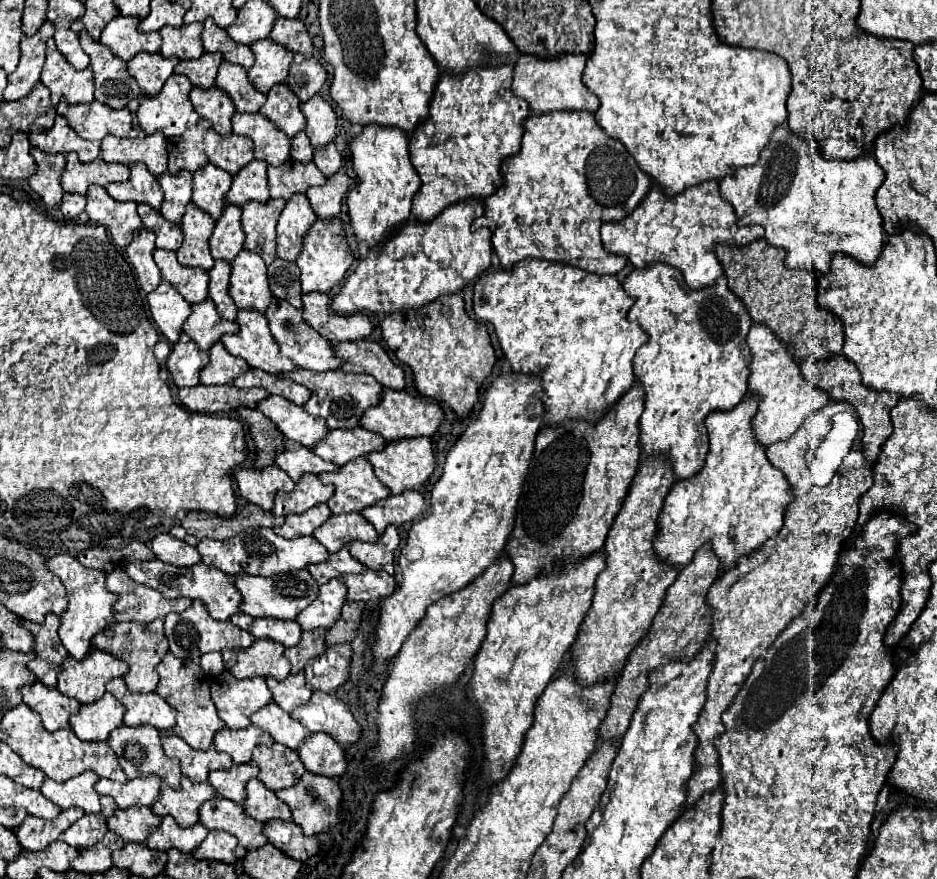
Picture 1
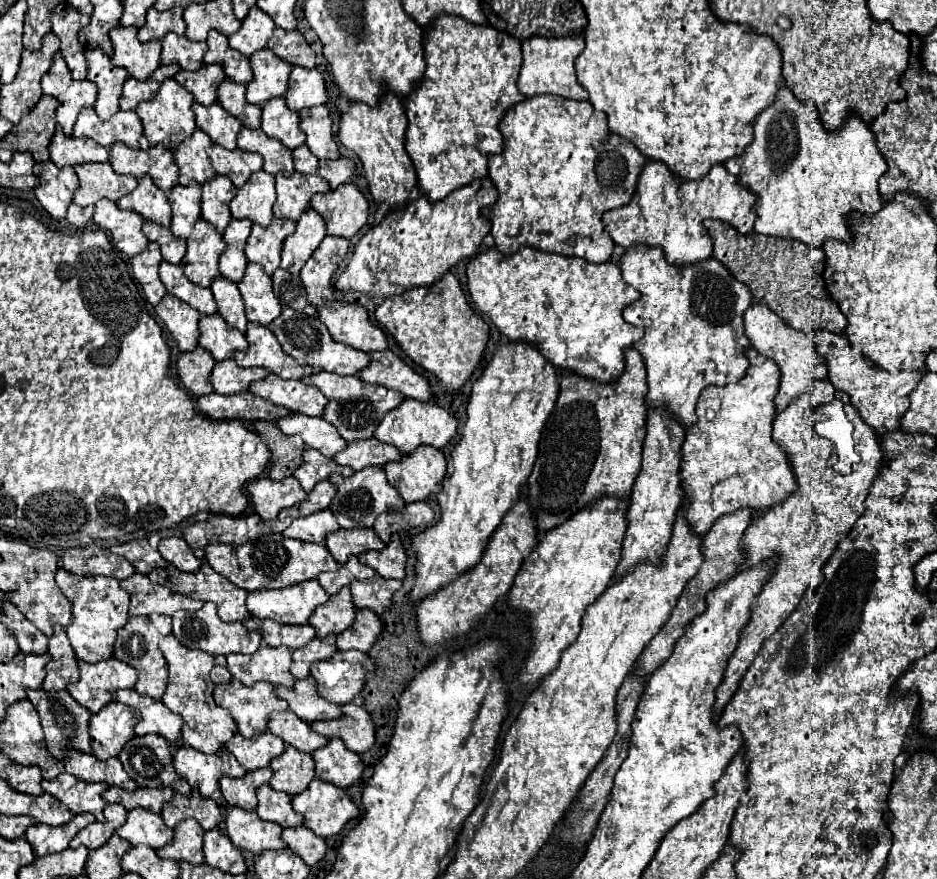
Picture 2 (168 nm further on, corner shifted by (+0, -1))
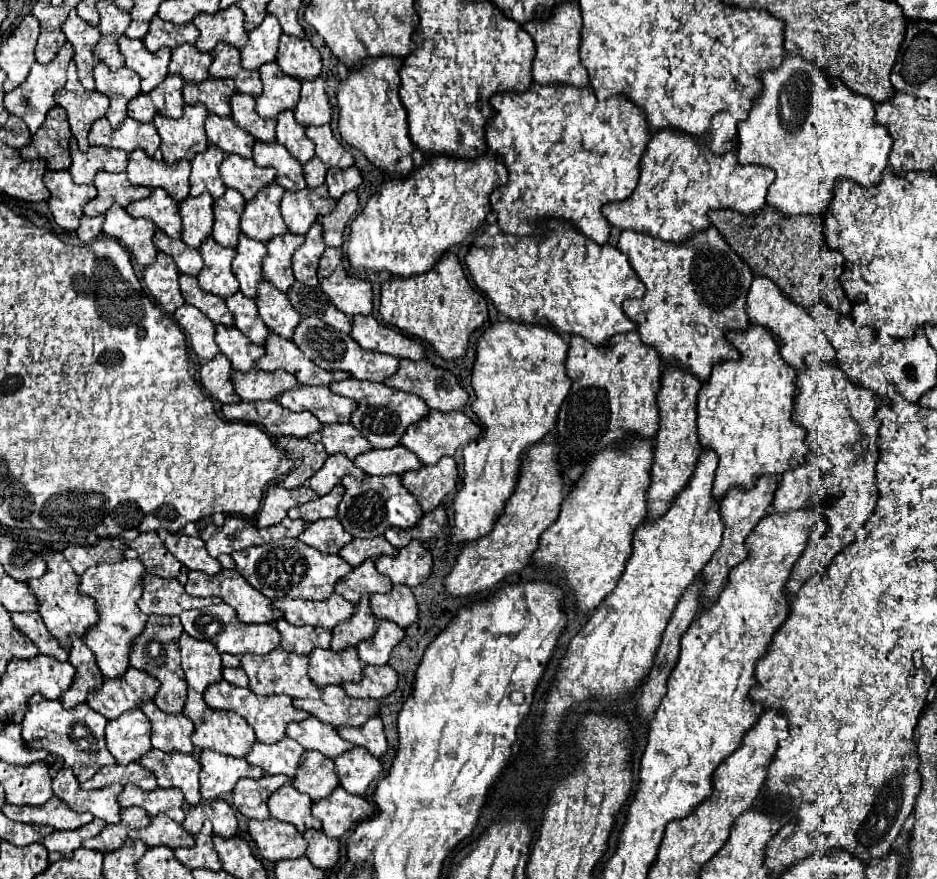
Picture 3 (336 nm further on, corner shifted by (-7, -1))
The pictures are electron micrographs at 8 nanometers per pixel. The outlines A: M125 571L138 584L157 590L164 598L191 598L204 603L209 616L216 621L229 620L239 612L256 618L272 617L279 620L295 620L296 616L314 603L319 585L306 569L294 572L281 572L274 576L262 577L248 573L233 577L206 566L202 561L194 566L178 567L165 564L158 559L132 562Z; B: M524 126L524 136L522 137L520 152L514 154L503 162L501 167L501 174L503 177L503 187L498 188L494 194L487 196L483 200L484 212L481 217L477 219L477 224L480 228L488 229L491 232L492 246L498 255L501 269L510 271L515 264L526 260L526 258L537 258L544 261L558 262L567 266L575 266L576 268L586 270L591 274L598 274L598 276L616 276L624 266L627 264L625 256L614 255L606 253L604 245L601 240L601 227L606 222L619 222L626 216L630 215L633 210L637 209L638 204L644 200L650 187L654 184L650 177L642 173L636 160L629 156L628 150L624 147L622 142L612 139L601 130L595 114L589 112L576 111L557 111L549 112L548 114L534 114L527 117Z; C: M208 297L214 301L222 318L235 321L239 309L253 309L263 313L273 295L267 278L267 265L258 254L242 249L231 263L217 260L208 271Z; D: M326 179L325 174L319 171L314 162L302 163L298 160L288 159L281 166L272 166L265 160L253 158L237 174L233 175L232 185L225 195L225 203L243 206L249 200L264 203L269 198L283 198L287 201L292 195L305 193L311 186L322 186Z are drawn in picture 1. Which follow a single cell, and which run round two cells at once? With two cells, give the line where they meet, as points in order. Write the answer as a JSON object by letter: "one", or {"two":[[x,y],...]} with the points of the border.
{"A":{"two":[[231,577],[230,579],[240,596],[239,611]]},"B":"one","C":{"two":[[230,263],[228,292],[238,309]]},"D":{"two":[[269,165],[266,168],[266,180],[270,197]]}}

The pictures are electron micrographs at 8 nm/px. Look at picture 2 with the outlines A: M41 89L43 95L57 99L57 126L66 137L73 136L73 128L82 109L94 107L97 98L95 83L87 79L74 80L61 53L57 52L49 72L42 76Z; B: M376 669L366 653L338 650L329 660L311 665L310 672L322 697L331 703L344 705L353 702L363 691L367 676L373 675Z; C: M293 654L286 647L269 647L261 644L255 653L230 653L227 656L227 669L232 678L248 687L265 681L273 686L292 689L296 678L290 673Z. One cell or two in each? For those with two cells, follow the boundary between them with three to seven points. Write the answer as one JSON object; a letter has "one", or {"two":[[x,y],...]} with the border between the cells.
{"A":"one","B":"one","C":"one"}

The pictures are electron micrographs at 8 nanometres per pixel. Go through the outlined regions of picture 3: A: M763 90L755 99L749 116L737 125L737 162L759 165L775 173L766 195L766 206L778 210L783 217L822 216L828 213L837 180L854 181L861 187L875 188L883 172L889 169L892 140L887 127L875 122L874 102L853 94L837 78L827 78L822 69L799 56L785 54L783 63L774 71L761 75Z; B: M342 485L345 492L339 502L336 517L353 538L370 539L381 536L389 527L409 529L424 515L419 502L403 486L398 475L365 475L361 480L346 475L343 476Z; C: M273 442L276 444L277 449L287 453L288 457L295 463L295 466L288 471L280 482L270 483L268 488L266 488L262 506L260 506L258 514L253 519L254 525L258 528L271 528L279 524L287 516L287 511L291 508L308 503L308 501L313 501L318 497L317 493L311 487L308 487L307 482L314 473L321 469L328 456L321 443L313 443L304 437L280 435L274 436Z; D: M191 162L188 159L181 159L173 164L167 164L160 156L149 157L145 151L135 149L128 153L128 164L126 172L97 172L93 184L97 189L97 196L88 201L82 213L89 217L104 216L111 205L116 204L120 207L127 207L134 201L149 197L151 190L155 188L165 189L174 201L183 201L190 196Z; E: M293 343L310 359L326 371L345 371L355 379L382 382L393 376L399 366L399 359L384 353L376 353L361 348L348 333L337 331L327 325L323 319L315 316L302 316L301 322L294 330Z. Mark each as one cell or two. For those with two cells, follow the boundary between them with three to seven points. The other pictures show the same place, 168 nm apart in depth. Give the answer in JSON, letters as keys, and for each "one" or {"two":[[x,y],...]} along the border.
{"A":"one","B":"one","C":{"two":[[280,481],[287,488],[293,488],[299,484],[306,483]]},"D":{"two":[[126,172],[128,179],[134,184],[141,184],[152,188]]},"E":"one"}

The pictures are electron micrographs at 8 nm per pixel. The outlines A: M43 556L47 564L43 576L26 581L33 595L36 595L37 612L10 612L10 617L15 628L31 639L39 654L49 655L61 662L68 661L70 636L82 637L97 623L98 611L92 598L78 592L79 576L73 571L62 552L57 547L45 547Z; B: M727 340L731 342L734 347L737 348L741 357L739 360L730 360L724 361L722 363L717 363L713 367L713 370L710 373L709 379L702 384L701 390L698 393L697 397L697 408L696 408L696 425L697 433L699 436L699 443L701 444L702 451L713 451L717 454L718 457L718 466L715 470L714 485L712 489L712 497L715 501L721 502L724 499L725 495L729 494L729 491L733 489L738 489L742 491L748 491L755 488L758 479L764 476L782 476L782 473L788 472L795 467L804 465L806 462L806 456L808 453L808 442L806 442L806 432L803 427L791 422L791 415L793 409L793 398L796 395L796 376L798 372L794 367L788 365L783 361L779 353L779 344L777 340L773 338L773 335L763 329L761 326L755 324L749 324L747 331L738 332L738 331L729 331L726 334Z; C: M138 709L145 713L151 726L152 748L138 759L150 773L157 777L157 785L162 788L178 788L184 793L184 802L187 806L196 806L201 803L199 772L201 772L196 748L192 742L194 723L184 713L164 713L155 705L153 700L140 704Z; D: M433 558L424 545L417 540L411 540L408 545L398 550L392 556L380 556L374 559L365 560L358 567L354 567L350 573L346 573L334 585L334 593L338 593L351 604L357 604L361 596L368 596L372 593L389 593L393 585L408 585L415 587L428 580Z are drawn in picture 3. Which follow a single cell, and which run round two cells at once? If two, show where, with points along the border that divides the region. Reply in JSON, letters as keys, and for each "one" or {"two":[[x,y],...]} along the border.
{"A":{"two":[[38,611],[38,615],[48,632],[67,650]]},"B":"one","C":{"two":[[152,748],[173,751],[194,754]]},"D":{"two":[[373,559],[376,569],[394,584]]}}

